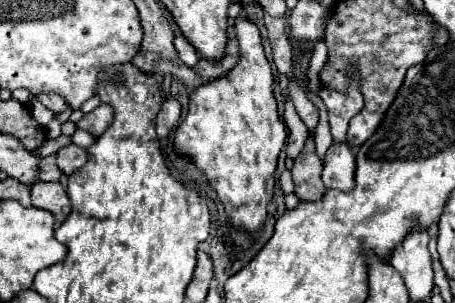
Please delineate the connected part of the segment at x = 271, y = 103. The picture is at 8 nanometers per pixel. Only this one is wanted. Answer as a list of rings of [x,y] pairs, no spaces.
[[[239,16],[235,20],[235,30],[241,48],[241,58],[237,66],[227,72],[227,76],[203,84],[201,88],[191,92],[187,118],[175,130],[175,152],[187,156],[191,164],[195,164],[195,168],[207,178],[209,186],[217,192],[219,200],[223,202],[229,222],[235,228],[255,234],[261,232],[267,218],[267,204],[273,200],[277,158],[281,148],[285,146],[287,132],[283,122],[279,120],[277,102],[273,96],[273,72],[265,58],[257,26],[249,22],[245,16]]]

